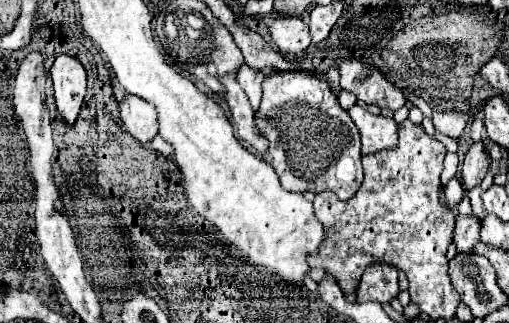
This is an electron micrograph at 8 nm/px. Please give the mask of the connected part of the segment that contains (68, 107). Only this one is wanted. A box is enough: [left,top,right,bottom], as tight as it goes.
[50,54,86,124]

